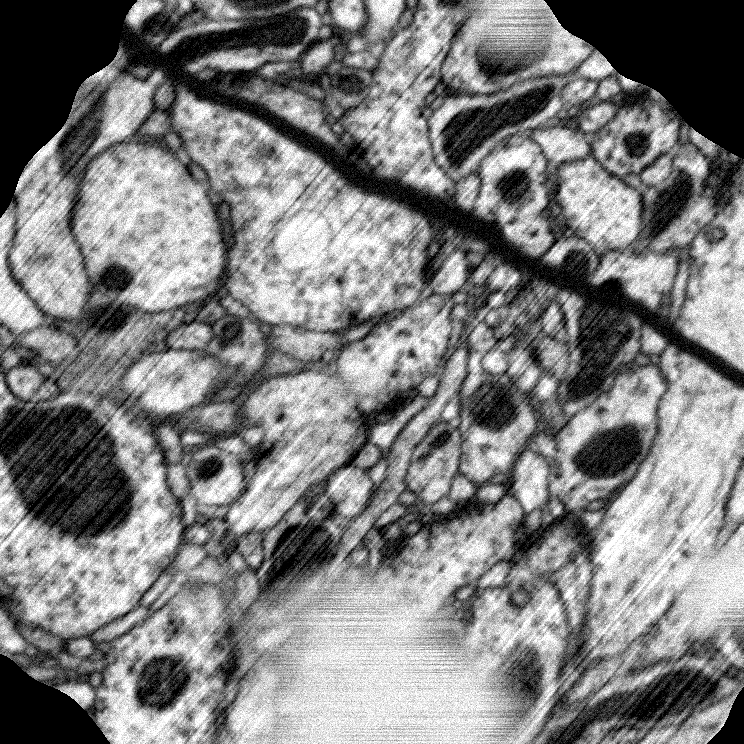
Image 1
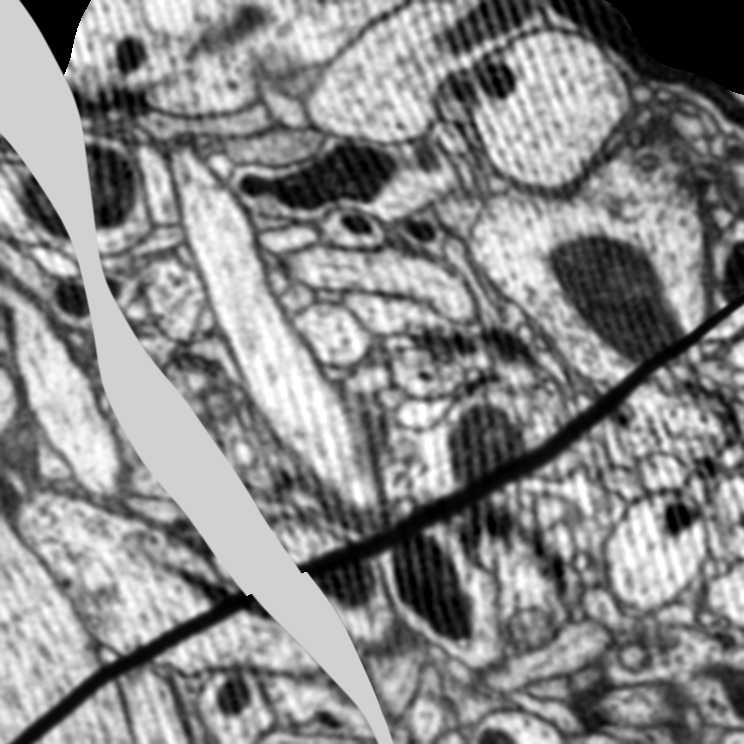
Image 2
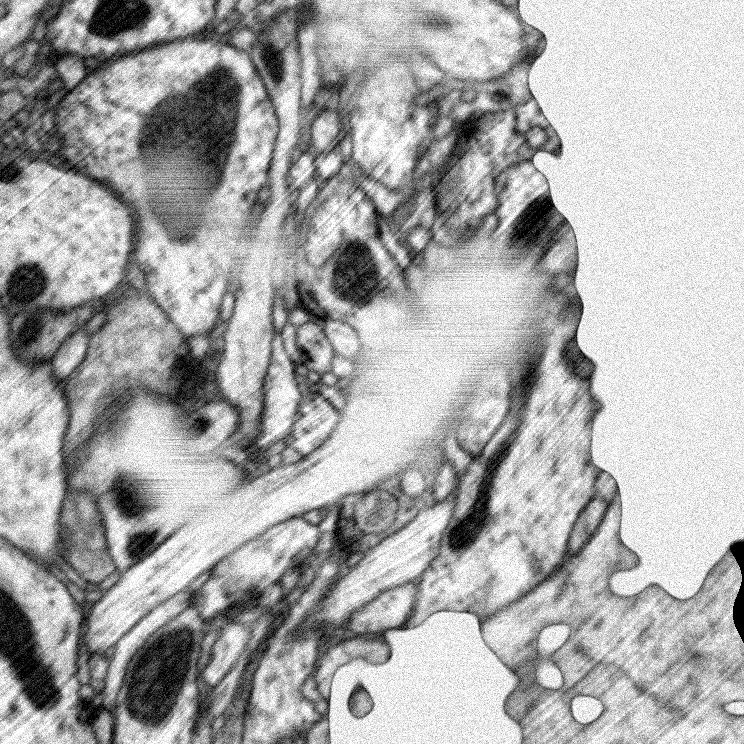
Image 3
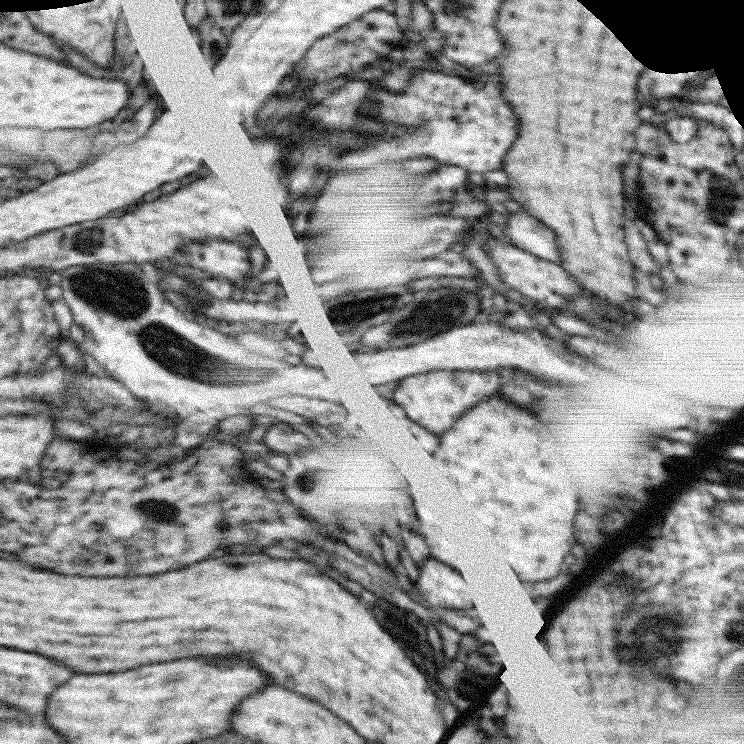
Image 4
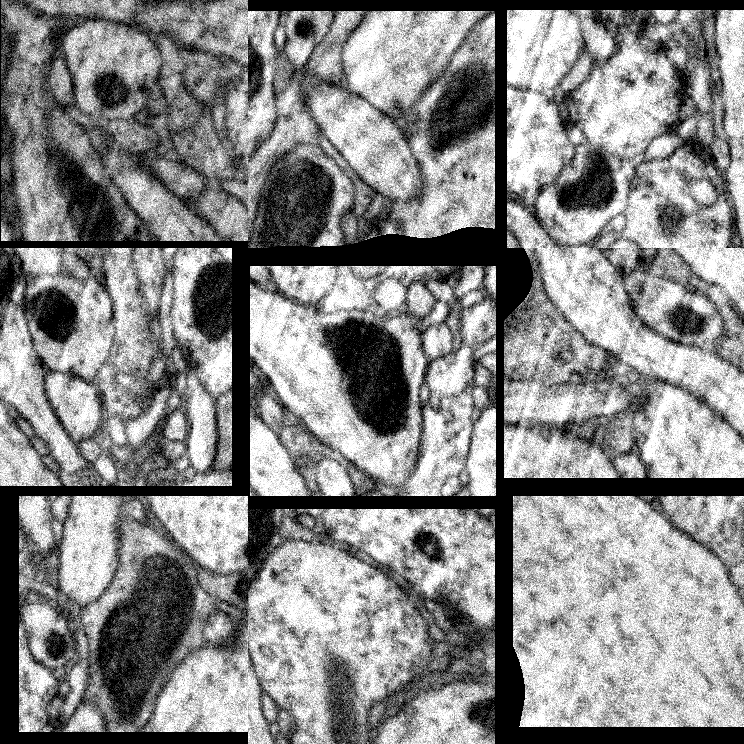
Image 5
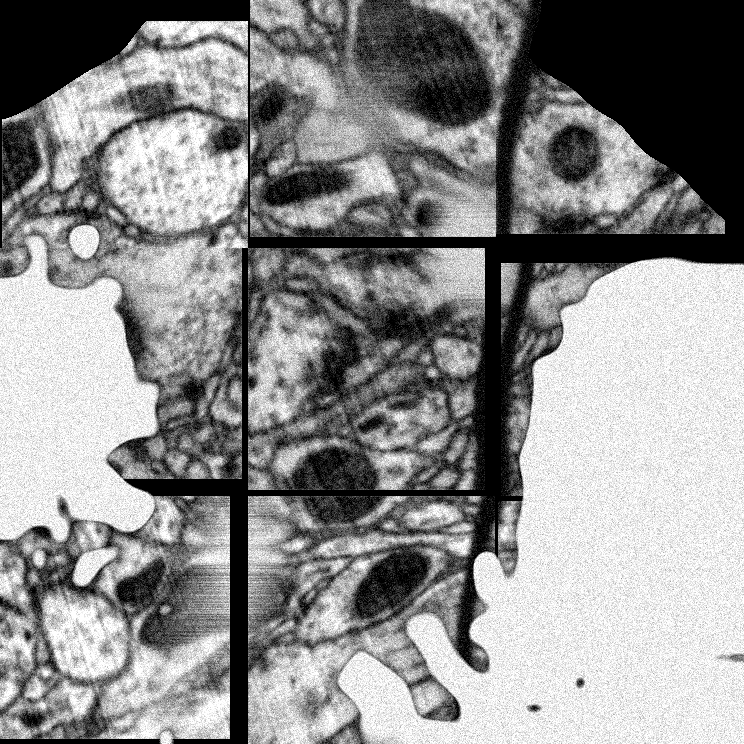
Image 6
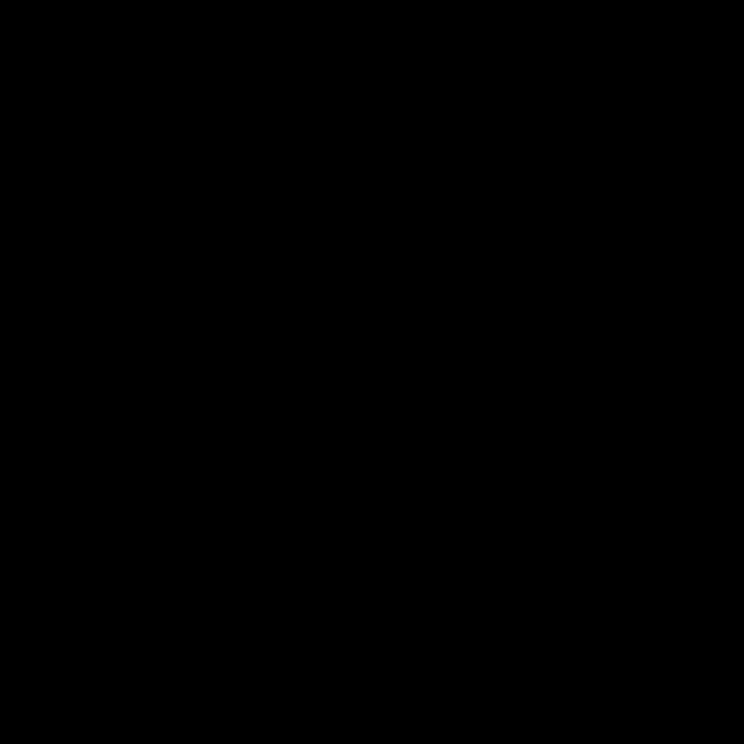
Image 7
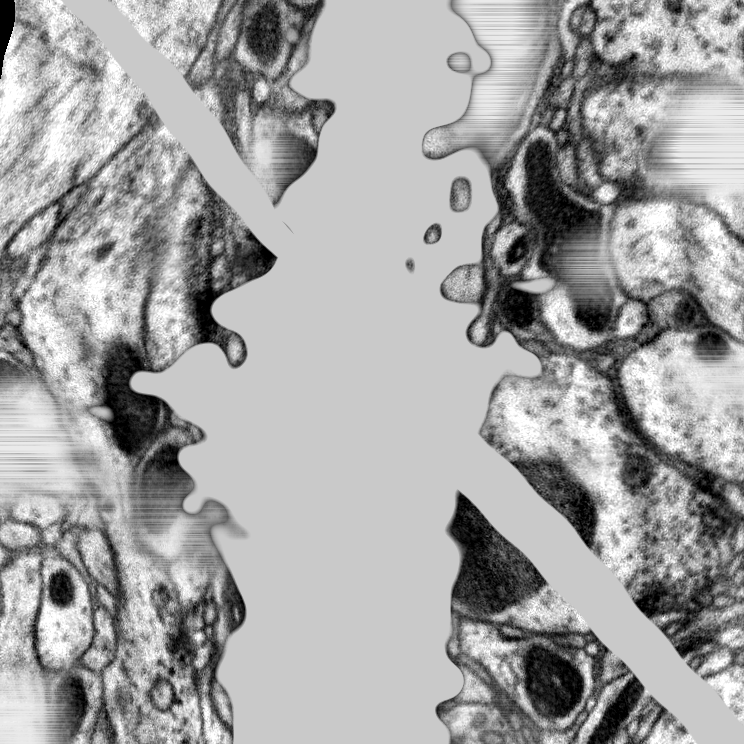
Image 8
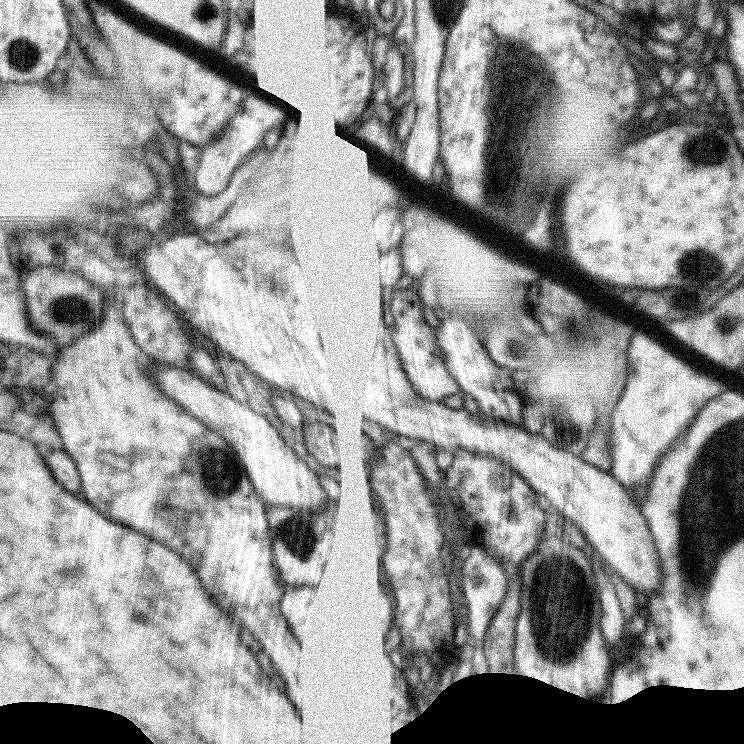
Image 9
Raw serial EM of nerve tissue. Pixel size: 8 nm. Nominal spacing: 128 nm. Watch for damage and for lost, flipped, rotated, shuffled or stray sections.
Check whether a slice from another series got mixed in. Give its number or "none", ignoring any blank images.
4

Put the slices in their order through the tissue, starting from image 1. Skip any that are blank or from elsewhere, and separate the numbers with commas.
1, 6, 8, 2, 3, 9, 5

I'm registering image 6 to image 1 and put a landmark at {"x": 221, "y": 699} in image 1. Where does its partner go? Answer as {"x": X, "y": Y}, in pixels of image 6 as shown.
{"x": 586, "y": 221}

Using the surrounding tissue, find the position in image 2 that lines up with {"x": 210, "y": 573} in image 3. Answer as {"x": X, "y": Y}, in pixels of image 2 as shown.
{"x": 179, "y": 245}

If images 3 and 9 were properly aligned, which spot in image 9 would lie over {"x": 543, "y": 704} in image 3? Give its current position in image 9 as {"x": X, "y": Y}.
{"x": 89, "y": 629}

